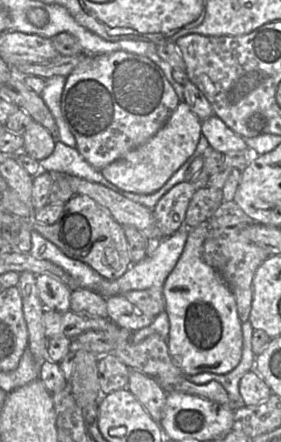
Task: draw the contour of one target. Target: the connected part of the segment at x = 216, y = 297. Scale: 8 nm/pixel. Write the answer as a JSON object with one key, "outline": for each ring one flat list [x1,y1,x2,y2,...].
{"outline":[[209,219,191,229,183,252,162,288,169,320,166,344,172,360,186,376,229,373,242,357,243,322,238,316,235,297,224,278,202,256,209,231]]}

